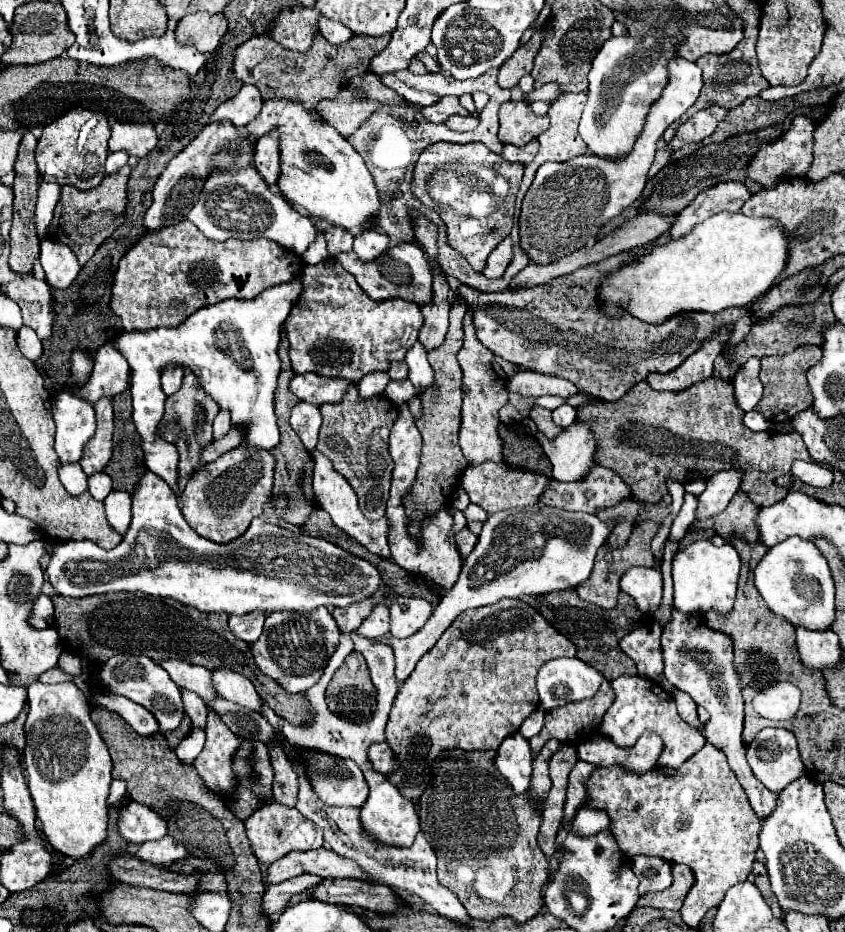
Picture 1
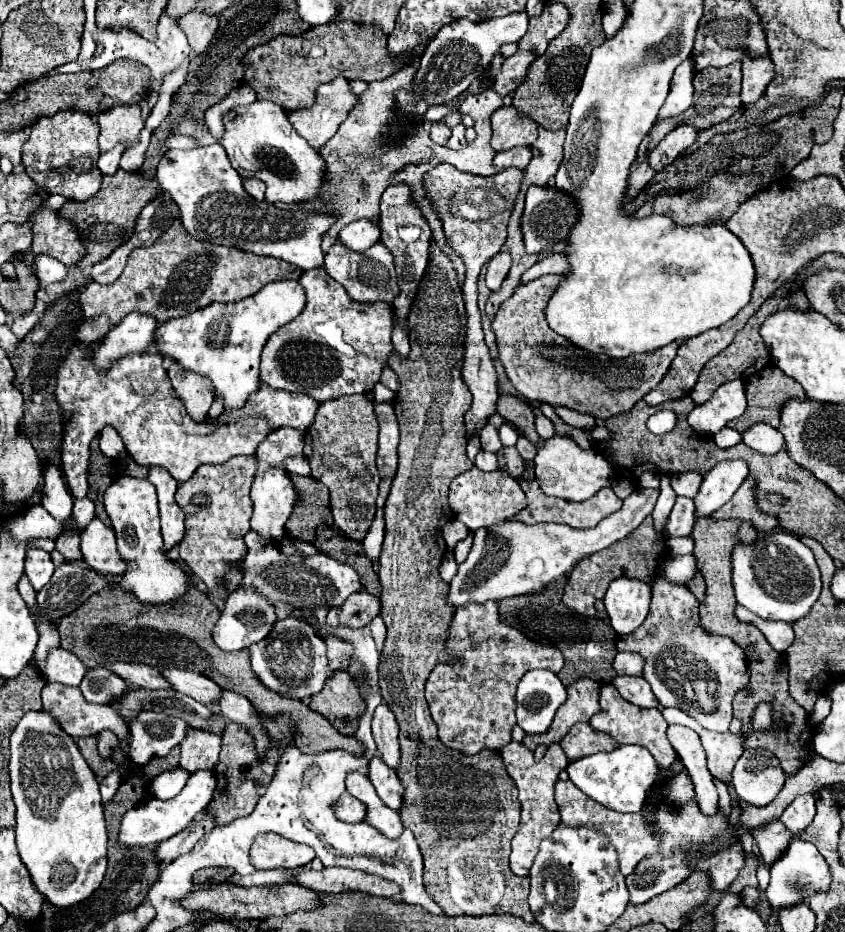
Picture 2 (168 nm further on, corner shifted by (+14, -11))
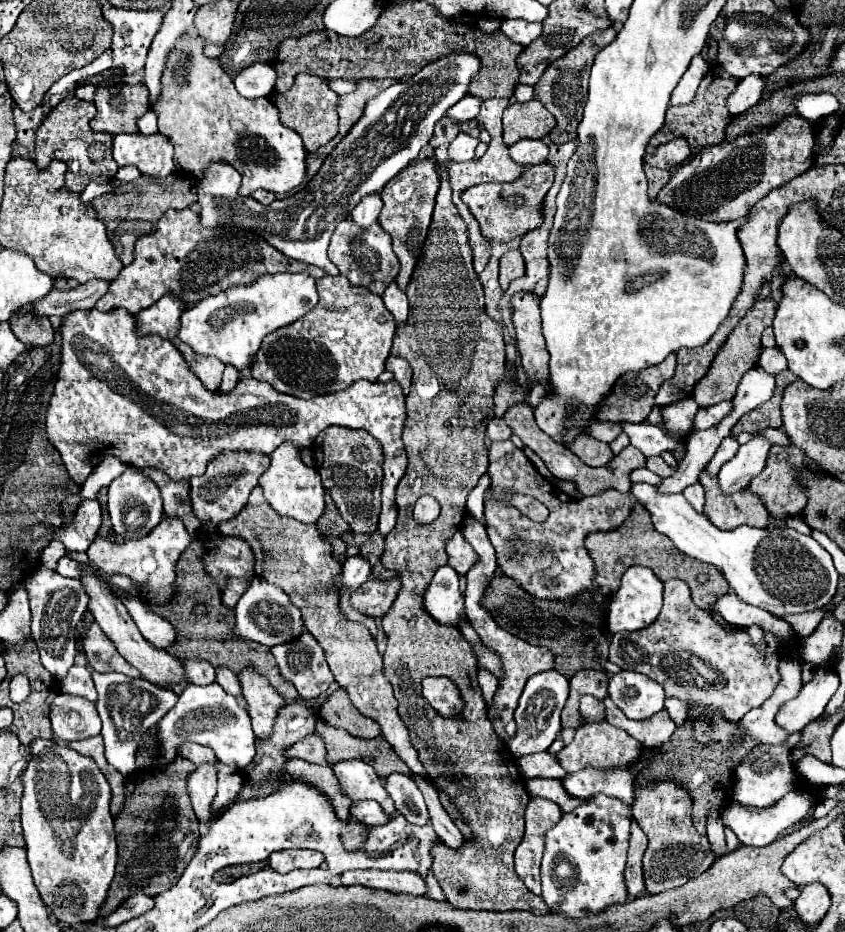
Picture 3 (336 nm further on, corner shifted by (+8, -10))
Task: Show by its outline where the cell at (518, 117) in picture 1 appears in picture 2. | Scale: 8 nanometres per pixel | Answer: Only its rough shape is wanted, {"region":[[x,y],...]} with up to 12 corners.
{"region":[[514,107],[492,113],[494,151],[530,147],[538,123]]}

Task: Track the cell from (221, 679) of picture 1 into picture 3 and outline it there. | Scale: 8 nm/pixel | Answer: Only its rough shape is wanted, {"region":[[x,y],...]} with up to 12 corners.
{"region":[[80,578],[88,612],[152,684],[186,682],[182,662],[150,646],[118,596]]}

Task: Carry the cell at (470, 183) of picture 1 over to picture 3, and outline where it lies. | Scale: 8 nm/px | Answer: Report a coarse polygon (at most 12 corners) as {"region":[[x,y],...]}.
{"region":[[548,162],[518,182],[462,194],[482,234],[506,242],[542,224]]}

